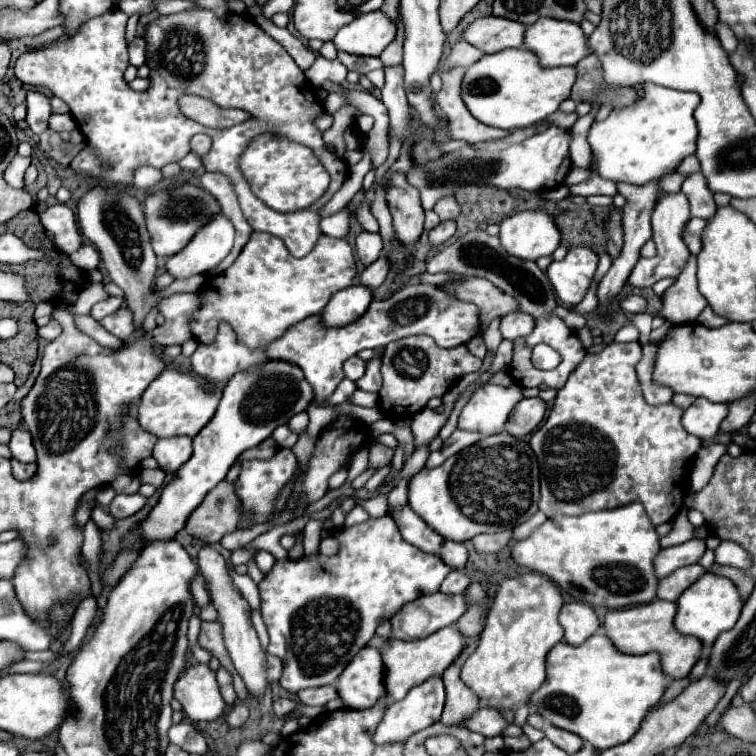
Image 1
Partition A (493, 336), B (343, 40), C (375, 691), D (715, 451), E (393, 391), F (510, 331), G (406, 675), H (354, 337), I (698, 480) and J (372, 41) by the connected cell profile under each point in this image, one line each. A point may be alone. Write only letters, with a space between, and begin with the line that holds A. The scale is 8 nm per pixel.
A
B J
C
D I
E
F
G
H

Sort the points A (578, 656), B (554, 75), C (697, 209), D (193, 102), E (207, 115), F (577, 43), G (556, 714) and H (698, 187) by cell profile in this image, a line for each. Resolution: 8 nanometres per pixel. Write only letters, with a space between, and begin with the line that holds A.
A G
B
C H
D E
F

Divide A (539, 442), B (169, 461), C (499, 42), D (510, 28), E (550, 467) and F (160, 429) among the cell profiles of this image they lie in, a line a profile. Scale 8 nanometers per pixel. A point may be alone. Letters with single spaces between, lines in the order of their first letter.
A E
B
C D
F

